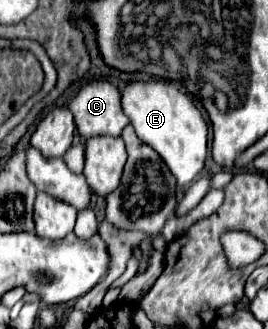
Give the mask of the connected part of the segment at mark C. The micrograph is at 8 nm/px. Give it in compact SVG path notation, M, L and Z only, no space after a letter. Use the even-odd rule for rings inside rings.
M92 79L70 101L74 123L84 139L94 135L118 137L128 125L128 117L120 105L120 91L110 81Z

